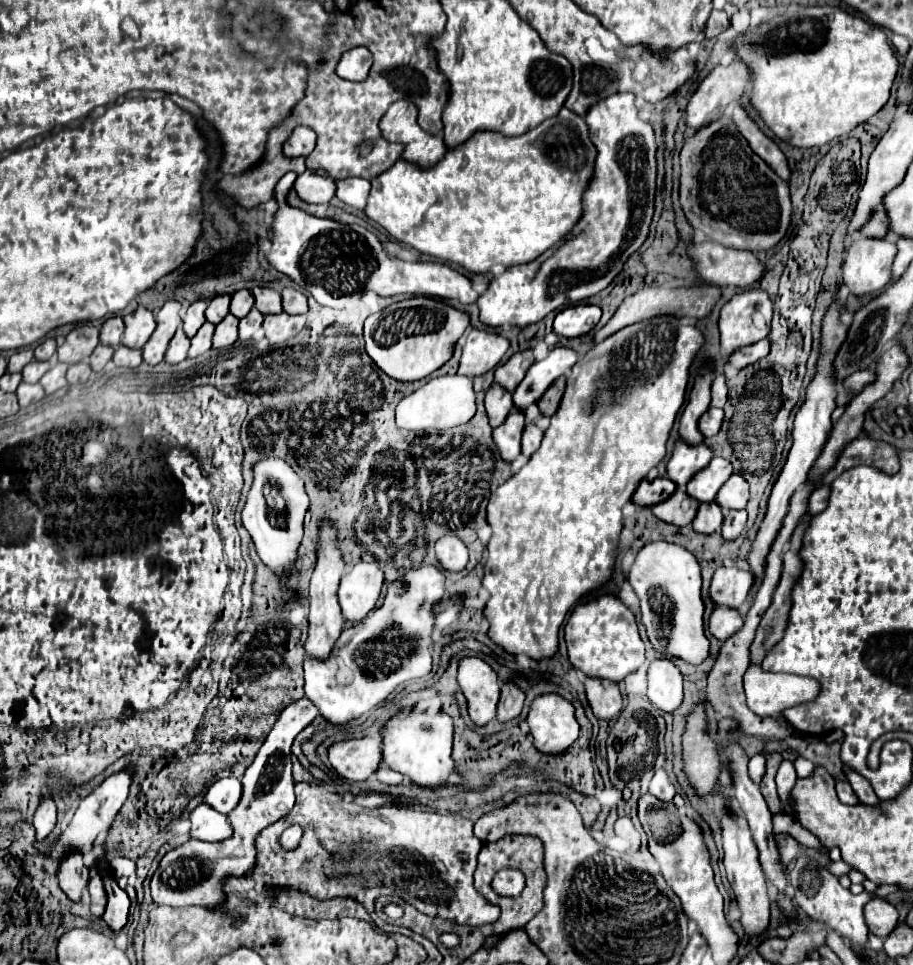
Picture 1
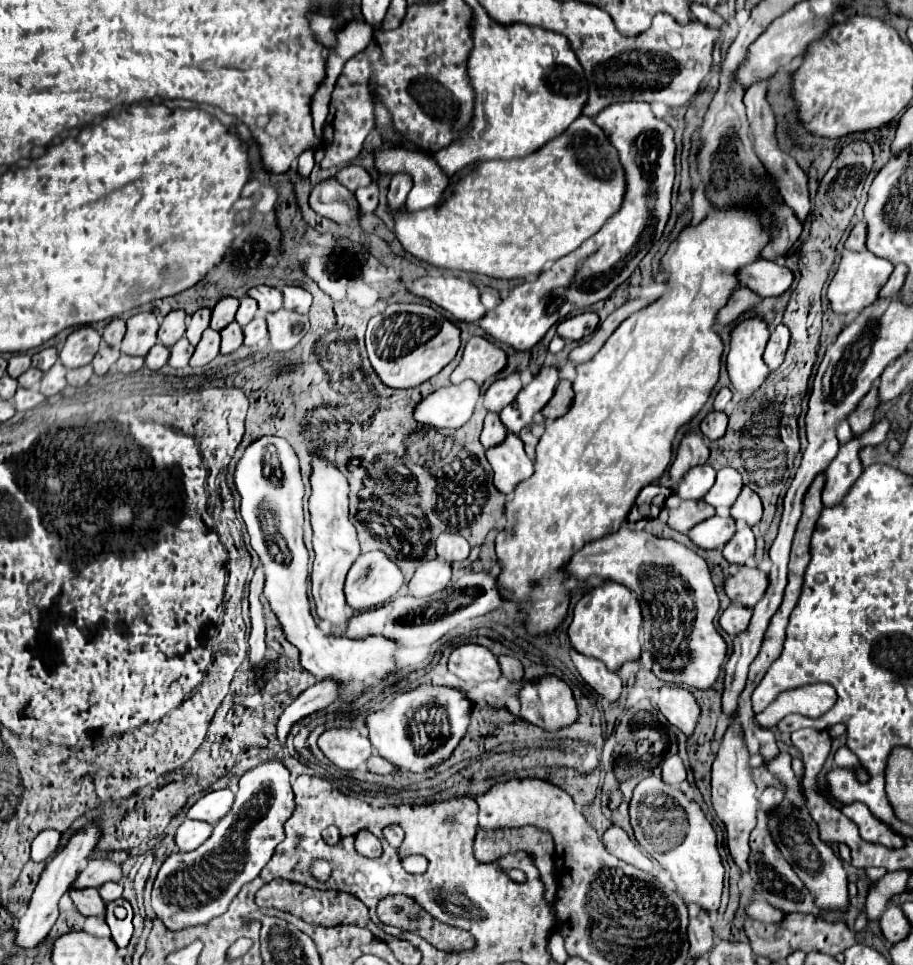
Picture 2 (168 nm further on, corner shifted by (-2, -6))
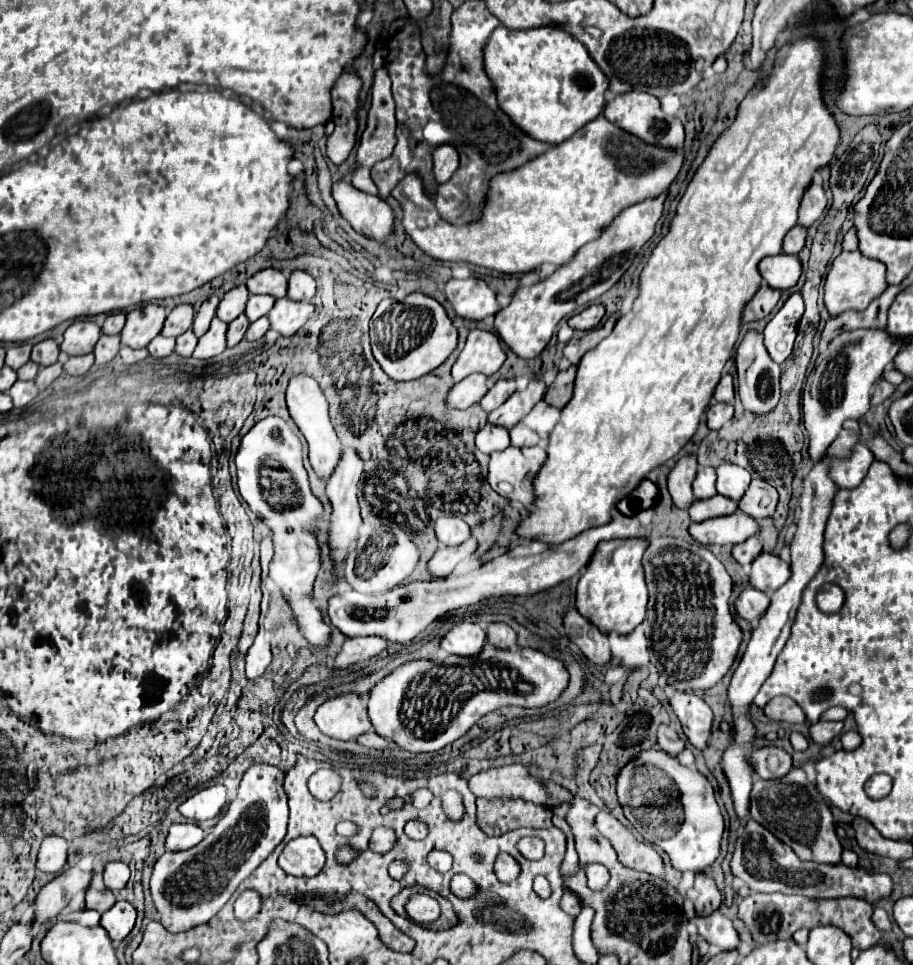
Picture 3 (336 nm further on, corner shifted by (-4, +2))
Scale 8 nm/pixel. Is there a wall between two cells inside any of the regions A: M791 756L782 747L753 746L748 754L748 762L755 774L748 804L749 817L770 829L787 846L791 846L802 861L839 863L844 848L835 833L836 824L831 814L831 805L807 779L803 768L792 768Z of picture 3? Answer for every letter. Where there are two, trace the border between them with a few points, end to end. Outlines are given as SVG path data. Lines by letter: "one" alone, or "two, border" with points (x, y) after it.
A: two, border (791, 767), (783, 776), (778, 778), (766, 779), (755, 777)

